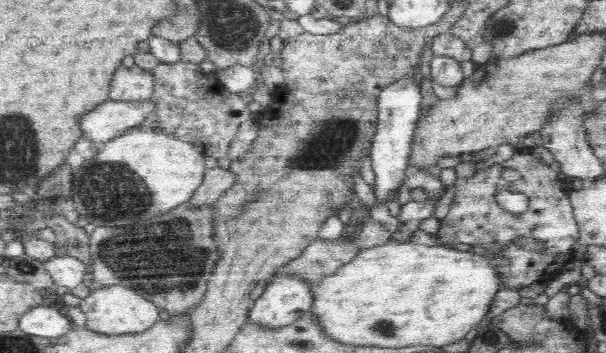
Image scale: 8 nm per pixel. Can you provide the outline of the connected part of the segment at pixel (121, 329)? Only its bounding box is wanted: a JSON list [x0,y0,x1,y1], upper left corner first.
[79,285,159,334]

